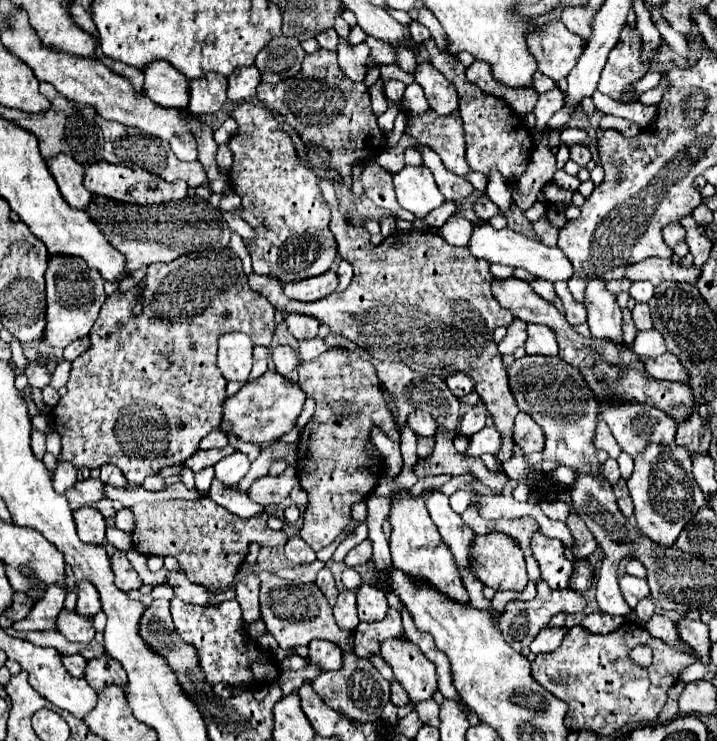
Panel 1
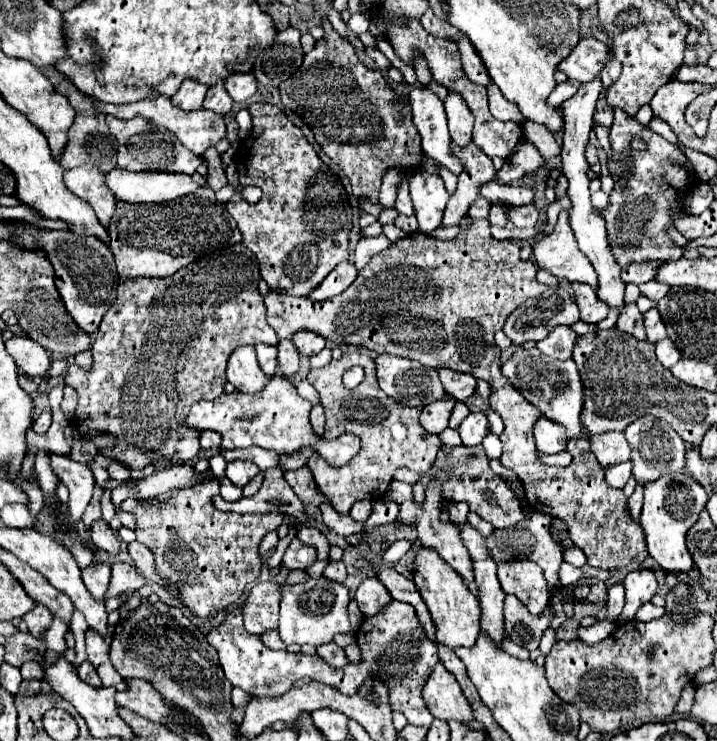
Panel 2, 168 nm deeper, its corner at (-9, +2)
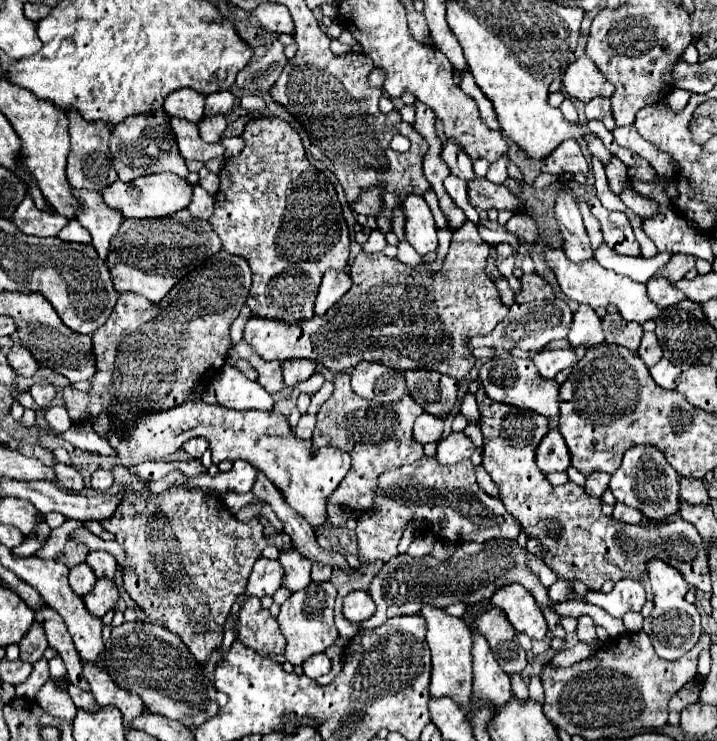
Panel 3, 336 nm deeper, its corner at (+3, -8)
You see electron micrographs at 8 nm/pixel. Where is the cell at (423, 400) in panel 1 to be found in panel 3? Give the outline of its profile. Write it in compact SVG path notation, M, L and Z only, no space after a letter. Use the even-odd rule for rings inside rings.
M360 362L352 372L352 390L366 400L398 402L406 394L404 374L376 362Z

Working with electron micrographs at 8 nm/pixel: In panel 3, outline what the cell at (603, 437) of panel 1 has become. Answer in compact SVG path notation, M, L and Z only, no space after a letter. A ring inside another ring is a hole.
M596 472L596 474L588 476L588 480L586 480L586 492L590 496L602 498L602 494L608 490L608 480L610 480L610 476L604 474L604 472Z

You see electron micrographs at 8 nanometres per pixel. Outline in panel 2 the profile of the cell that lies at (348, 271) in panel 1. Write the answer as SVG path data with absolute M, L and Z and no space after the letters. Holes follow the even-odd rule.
M380 234L380 236L376 236L376 238L362 238L362 240L356 244L354 266L356 266L358 270L362 270L362 266L364 266L374 254L378 254L380 250L386 250L390 244L392 244L392 242L390 242L384 234Z

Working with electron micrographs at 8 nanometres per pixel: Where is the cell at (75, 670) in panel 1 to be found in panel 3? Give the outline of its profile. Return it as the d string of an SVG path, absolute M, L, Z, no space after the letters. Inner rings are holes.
M70 686L70 688L68 688L68 694L70 694L72 702L76 704L76 708L82 708L82 710L88 710L88 712L96 712L96 710L100 708L100 706L96 704L94 696L92 696L90 692L80 690L78 686Z

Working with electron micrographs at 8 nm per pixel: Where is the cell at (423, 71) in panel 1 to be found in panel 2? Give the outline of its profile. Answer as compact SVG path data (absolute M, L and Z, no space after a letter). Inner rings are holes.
M448 90L444 108L448 114L448 128L450 128L452 140L458 146L466 146L472 140L472 124L474 124L472 112L468 110L466 102L458 98L458 94L452 94L452 90Z

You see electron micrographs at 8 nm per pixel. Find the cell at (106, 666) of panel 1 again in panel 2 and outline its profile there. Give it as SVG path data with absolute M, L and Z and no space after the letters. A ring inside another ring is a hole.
M124 678L128 682L128 690L116 692L116 704L130 708L132 712L152 718L152 722L166 724L166 720L174 720L176 716L170 712L170 708L162 702L160 694L154 690L154 686L144 678Z

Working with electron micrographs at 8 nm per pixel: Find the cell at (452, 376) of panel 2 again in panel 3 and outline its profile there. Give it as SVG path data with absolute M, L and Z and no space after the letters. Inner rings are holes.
M406 370L404 378L408 394L422 406L424 412L436 418L446 418L450 414L458 394L458 382L454 378L426 370Z

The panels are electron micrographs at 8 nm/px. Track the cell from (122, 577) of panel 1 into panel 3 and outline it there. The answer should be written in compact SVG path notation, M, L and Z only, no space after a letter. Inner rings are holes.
M104 578L104 580L98 580L92 588L92 592L88 592L88 596L82 596L86 608L90 614L94 616L104 616L108 610L112 610L114 602L118 598L118 588L112 580Z

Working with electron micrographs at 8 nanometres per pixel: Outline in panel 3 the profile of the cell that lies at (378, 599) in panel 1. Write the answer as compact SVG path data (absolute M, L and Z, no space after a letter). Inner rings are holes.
M350 592L346 598L344 598L344 608L342 608L342 614L348 622L354 622L354 624L360 624L362 620L370 618L372 614L376 612L376 604L374 600L370 598L368 592Z

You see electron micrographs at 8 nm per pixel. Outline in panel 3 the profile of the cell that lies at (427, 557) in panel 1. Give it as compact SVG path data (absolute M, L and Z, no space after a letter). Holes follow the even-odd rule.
M426 606L420 612L428 622L426 642L432 652L432 678L430 678L430 696L442 698L448 696L462 708L470 706L472 700L472 632L462 618L448 616L440 608Z

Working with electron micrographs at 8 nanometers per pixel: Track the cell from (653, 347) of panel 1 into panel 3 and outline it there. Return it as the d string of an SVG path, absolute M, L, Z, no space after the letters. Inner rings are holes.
M666 358L660 360L660 364L650 368L650 376L654 378L654 382L664 388L664 390L674 390L676 388L676 378L680 374L680 368L674 366L672 362L668 362Z

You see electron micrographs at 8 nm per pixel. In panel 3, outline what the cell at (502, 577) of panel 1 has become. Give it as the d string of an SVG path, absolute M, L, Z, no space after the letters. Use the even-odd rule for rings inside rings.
M508 584L492 596L492 604L502 608L510 624L532 640L542 640L548 634L548 622L542 616L536 600L520 586Z

